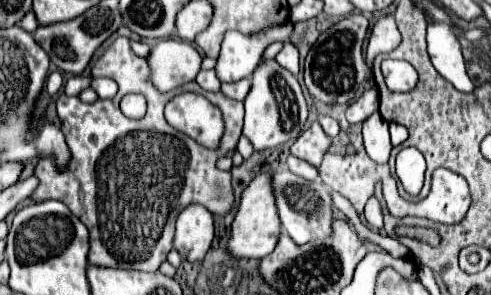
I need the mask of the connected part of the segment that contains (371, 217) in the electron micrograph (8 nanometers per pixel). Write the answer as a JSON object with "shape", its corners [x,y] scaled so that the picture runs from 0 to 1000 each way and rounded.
{"shape":[[[758,664],[741,705],[741,739],[745,753],[762,773],[774,780],[778,773],[778,712],[774,712],[774,685],[766,678],[766,664]]]}

